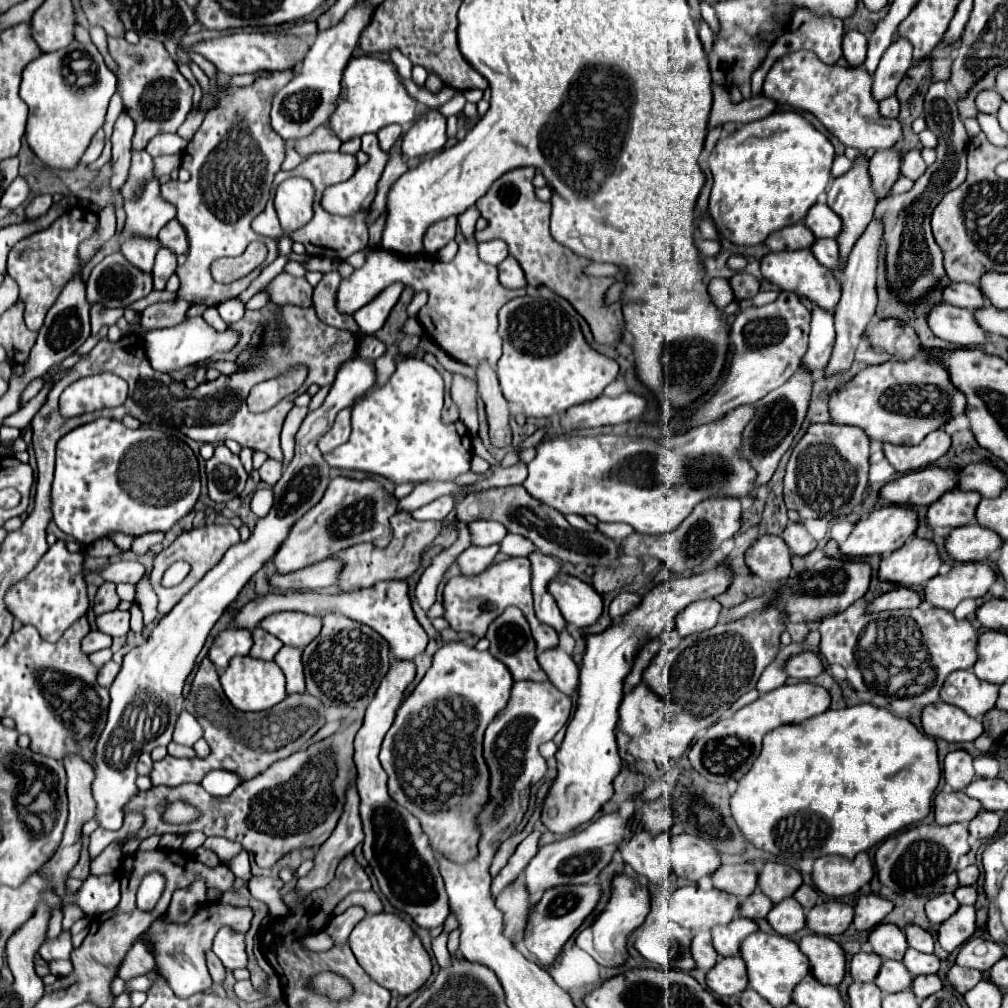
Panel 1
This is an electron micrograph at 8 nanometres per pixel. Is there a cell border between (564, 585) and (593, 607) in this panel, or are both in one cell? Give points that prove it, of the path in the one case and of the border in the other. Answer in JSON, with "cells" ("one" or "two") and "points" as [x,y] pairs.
{"cells":"one","points":[[574,604]]}

